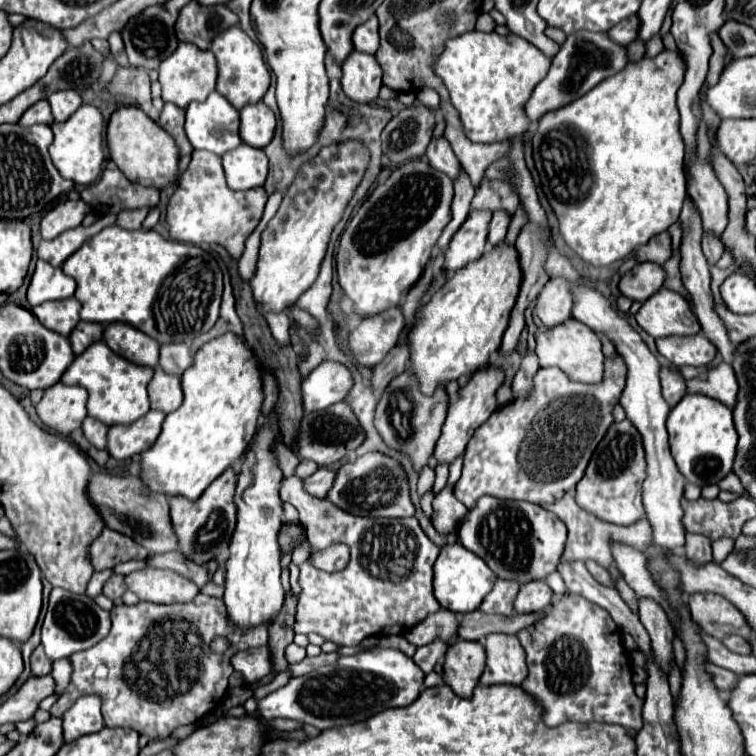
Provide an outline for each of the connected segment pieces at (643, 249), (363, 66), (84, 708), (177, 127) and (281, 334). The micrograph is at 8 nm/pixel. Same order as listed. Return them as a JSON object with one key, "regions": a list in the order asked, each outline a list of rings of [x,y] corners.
{"regions":[[[[662,232],[662,234],[650,238],[650,242],[646,246],[640,246],[636,250],[638,262],[664,264],[670,256],[672,256],[672,248],[670,248],[670,234],[668,232]]],[[[352,52],[342,64],[342,90],[354,102],[372,102],[382,86],[382,70],[374,56]]],[[[82,696],[66,714],[64,714],[64,740],[72,742],[80,736],[98,732],[104,728],[104,720],[100,714],[98,696]]],[[[164,104],[164,110],[160,114],[160,120],[158,124],[170,132],[172,138],[176,138],[176,144],[180,148],[180,154],[186,156],[192,152],[192,146],[186,138],[186,132],[184,132],[184,110],[174,106],[174,104]]],[[[266,312],[264,318],[268,320],[268,326],[270,326],[274,338],[280,344],[288,344],[288,328],[290,328],[288,312]]]]}

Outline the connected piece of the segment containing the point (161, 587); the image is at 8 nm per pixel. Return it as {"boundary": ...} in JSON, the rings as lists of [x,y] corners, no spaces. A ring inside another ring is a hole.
{"boundary":[[[152,566],[128,574],[126,584],[128,590],[136,592],[140,600],[148,600],[156,604],[190,602],[200,592],[200,588],[188,578],[182,578],[172,570],[162,570]]]}

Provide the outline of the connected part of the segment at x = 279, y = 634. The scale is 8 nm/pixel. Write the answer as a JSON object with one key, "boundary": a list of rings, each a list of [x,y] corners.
{"boundary":[[[288,592],[286,598],[284,598],[282,610],[278,612],[278,618],[274,618],[274,622],[270,622],[270,626],[268,626],[268,632],[270,632],[268,648],[272,652],[272,662],[274,662],[274,668],[276,668],[274,676],[278,672],[284,672],[286,666],[288,666],[288,662],[284,658],[284,650],[294,638],[292,624],[294,624],[294,616],[296,616],[296,600],[292,600],[292,598],[294,598],[294,594]]]}

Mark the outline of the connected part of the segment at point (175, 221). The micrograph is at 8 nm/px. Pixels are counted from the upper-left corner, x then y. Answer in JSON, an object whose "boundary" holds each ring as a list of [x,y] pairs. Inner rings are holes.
{"boundary":[[[194,150],[192,160],[166,208],[168,230],[172,230],[170,238],[190,244],[220,244],[234,260],[238,260],[244,252],[246,238],[254,232],[264,214],[266,200],[268,194],[264,188],[252,188],[246,192],[230,190],[224,178],[221,157],[206,150]]]}

